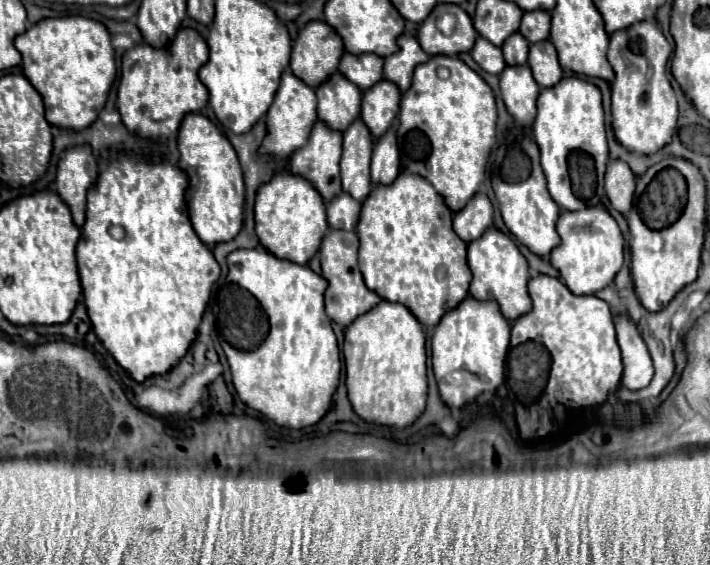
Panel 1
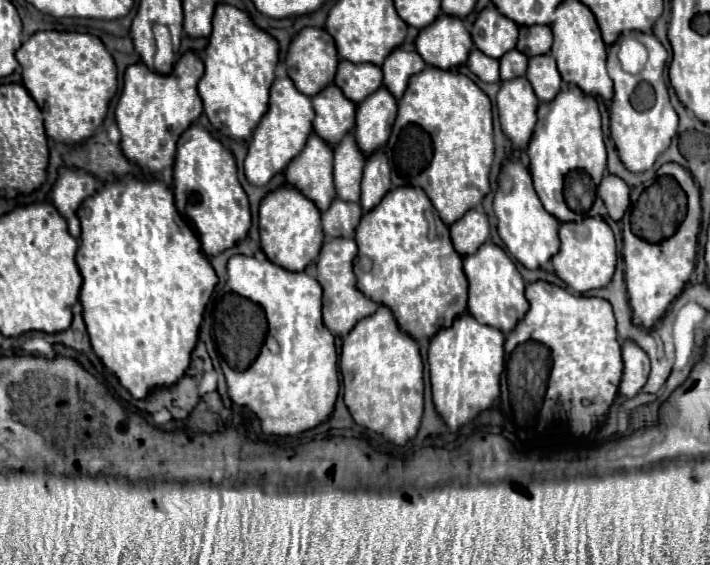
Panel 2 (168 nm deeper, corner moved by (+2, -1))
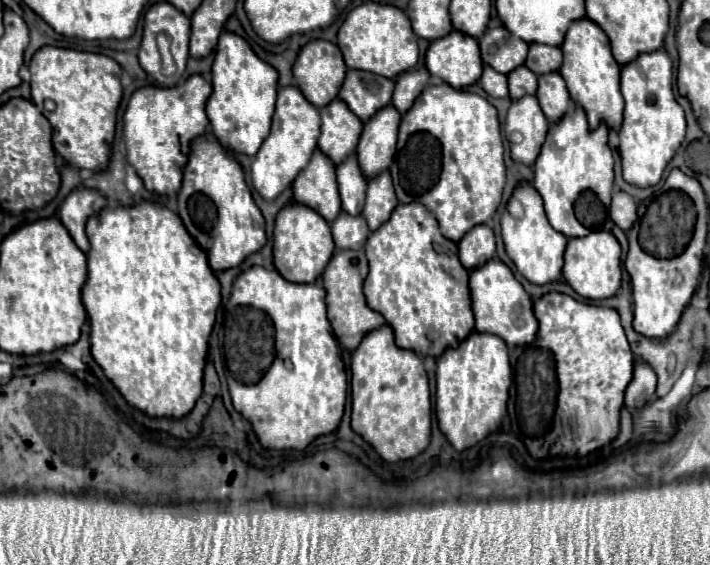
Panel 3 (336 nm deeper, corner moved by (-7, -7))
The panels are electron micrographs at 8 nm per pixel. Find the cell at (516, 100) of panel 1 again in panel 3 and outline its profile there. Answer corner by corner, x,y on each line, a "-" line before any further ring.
527,94
513,100
505,120
505,136
511,146
511,158
533,166
543,146
543,138
547,136
547,126
549,122
535,96

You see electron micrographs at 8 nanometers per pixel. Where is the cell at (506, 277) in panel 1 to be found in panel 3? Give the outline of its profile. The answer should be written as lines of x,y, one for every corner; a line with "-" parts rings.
493,258
481,268
471,270
469,274
471,304
475,312
475,330
495,334
507,342
507,346
531,344
537,334
537,318
533,314
531,296
525,292
521,282
513,276
511,268
501,260

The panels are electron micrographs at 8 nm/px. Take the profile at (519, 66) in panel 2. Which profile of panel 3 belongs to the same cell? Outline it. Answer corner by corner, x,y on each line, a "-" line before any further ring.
517,66
511,74
507,74
507,78
511,100
519,100
523,94
535,94
537,76
527,66

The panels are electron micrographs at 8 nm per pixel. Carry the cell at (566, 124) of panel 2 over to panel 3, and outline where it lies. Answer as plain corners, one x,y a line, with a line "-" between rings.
577,106
573,112
567,112
559,122
549,126
547,140
535,162
533,186
543,196
547,218
557,232
569,238
589,234
589,228
585,228
575,218
575,212
573,212
573,202
583,190
595,192
599,200
603,200
603,204
611,202
613,154
607,144
607,134
609,134
607,124
601,124
595,130
589,130
585,110

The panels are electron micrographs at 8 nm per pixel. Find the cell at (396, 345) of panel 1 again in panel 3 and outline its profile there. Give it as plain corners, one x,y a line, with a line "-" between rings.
389,324
371,330
351,358
351,426
387,462
407,460
423,452
431,436
431,398
421,356
395,346

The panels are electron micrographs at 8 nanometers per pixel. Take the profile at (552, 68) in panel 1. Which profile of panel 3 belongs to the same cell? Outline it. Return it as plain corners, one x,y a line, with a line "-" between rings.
549,72
539,76
539,88
535,96
539,98
539,104
543,106
543,114
547,114
549,122
561,118
569,108
569,92
559,72

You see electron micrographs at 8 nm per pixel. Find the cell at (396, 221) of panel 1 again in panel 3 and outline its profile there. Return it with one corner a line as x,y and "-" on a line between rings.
419,202
399,204
391,218
371,236
365,244
365,254
369,260
369,274
363,284
363,292
371,310
377,310
395,332
395,342
399,348
421,352
423,356
439,356
447,346
455,346
473,332
473,308
469,292
469,272
463,268
457,256
457,246
441,234
439,222
431,210

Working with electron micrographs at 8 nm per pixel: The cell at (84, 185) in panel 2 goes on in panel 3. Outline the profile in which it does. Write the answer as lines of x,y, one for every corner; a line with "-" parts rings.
79,186
63,200
59,208
59,220
69,230
71,238
83,252
89,250
89,240
85,234
87,218
97,214
103,206
105,206
105,196
99,190

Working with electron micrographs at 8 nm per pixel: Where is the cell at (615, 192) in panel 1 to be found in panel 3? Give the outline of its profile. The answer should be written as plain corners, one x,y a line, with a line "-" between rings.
615,188
615,192
613,192
613,202
611,202
611,208
609,208
609,216
613,218
613,222
615,222
621,230
627,232
627,230
633,226
633,222
637,220
635,200
633,200
627,192

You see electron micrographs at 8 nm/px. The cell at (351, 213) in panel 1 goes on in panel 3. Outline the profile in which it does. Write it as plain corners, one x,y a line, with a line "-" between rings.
341,212
339,218
331,222
331,232
337,248
361,250
369,236
369,226
363,216
351,216
347,212

